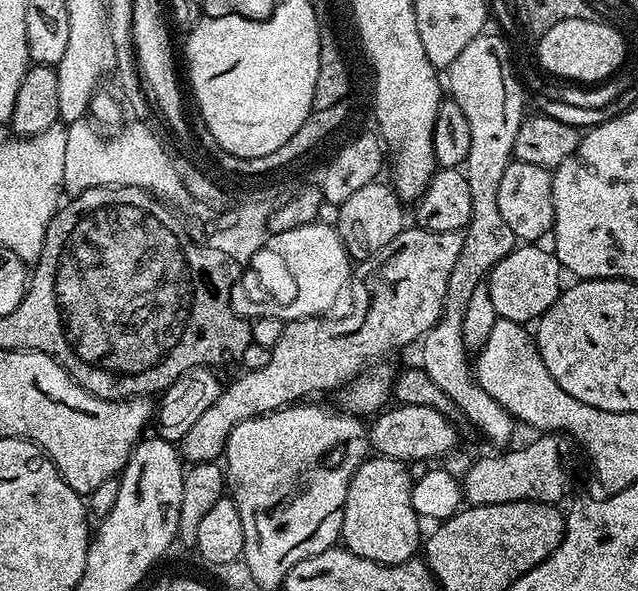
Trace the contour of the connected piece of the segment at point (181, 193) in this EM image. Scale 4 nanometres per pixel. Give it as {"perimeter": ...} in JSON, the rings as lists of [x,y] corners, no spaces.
{"perimeter":[[[88,119],[70,123],[66,127],[64,189],[68,193],[76,194],[95,188],[142,188],[172,207],[191,206],[193,201],[182,182],[180,169],[177,170],[160,140],[148,127],[149,124],[138,120],[130,123],[119,130],[122,130],[119,136],[107,139],[97,132],[99,130]]]}

